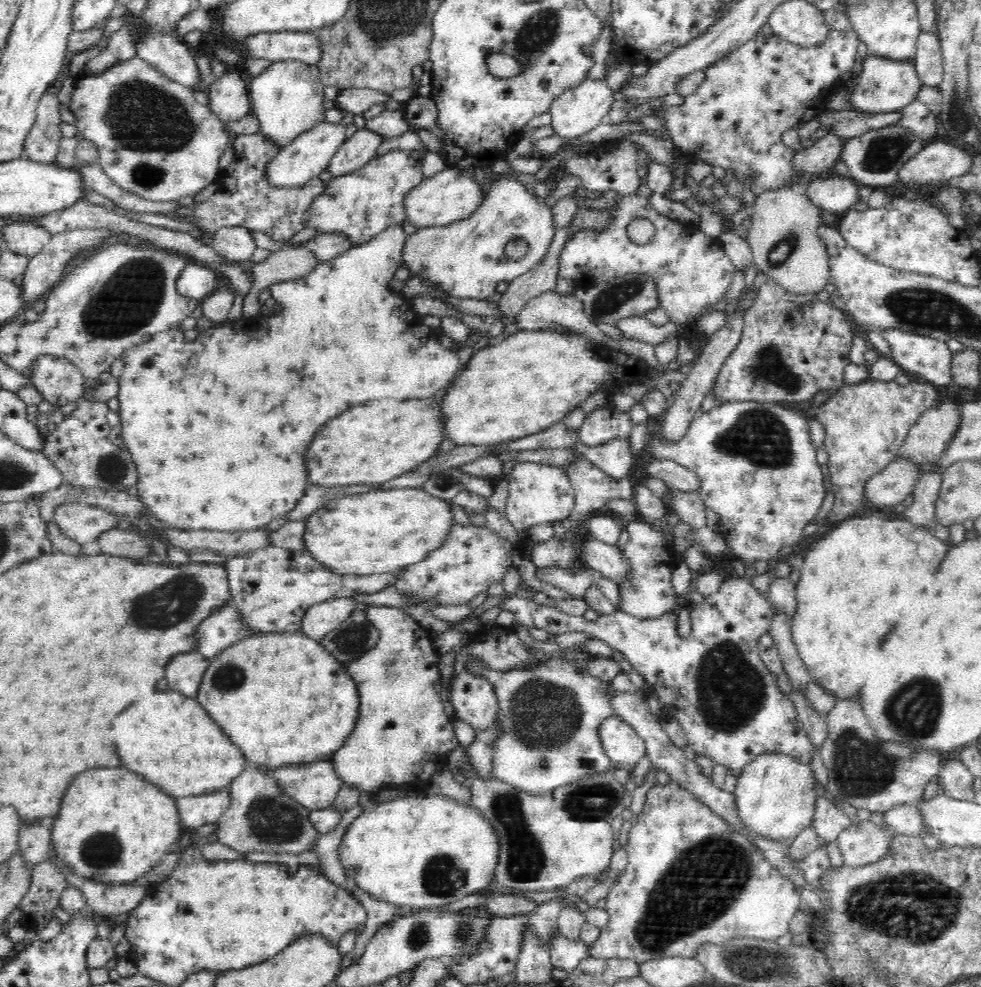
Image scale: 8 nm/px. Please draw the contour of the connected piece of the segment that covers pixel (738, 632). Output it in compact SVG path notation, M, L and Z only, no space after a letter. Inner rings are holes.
M733 574L720 585L718 592L704 596L702 602L691 600L688 606L691 620L690 638L682 638L680 652L678 644L674 646L676 654L666 654L666 646L660 644L658 617L642 620L622 610L616 610L612 614L600 615L596 622L592 622L582 615L568 615L556 606L536 603L528 595L502 599L500 603L504 609L512 610L519 624L530 629L544 628L552 636L570 631L586 632L604 640L614 650L620 650L624 654L622 658L626 658L632 664L632 668L644 677L650 694L662 702L666 717L678 720L692 751L695 751L697 756L712 758L716 765L728 767L734 776L738 777L744 766L765 753L786 753L808 766L812 762L816 749L797 717L795 704L788 694L780 691L776 683L777 676L764 664L759 655L759 638L769 632L776 608L767 599L766 594L760 592L748 578Z

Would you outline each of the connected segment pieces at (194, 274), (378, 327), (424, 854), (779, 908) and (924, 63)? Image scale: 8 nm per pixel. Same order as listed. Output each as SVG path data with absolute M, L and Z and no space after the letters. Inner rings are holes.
M188 264L177 280L177 292L197 303L211 296L218 288L218 276L208 267Z
M396 224L380 232L373 240L368 240L368 243L354 245L339 258L319 263L315 270L306 276L270 284L269 290L274 301L282 307L274 314L260 316L260 318L242 317L238 320L226 320L201 331L193 341L188 341L184 337L184 330L179 323L175 327L150 336L146 342L126 354L123 358L124 372L118 380L120 428L123 443L137 466L136 486L139 499L151 514L172 528L187 531L239 532L262 529L274 518L292 511L300 496L304 494L309 484L306 482L306 466L302 466L300 450L306 452L306 446L312 442L314 434L330 418L342 414L352 406L366 404L370 400L386 398L392 394L398 400L420 396L420 392L426 394L426 398L432 398L436 396L436 392L448 387L448 382L462 370L457 351L444 347L433 337L434 332L424 325L421 321L422 316L414 312L410 300L388 289L388 282L394 278L395 272L401 267L401 254L406 240L408 236L402 224ZM426 360L432 362L432 368L430 366L426 368Z
M424 793L417 797L398 797L394 800L384 801L379 805L369 806L364 809L342 835L342 843L338 848L338 859L342 864L344 874L348 880L356 884L360 889L366 891L370 897L379 901L392 903L394 906L398 906L402 909L438 909L446 904L452 904L452 902L464 898L464 896L468 896L468 894L474 894L474 892L478 892L478 890L480 890L480 892L484 891L494 885L495 868L496 864L498 864L500 853L500 842L500 837L496 836L495 829L480 815L480 811L473 805L466 806L440 794L428 795Z
M675 781L668 782L666 786L654 786L648 790L641 813L633 819L632 828L628 833L626 851L628 851L628 865L606 896L605 909L609 914L608 924L600 927L599 937L588 948L588 957L594 959L630 959L641 963L664 957L694 957L698 948L707 943L726 944L728 940L748 938L774 941L779 936L790 933L788 927L790 920L800 910L800 891L783 878L779 871L774 869L772 863L767 862L762 857L762 852L744 834L738 834L737 831L734 831L729 826L729 822L711 812L711 808L707 804L704 804L687 789L680 788Z
M937 30L921 32L914 61L923 84L939 86L944 76L944 59Z

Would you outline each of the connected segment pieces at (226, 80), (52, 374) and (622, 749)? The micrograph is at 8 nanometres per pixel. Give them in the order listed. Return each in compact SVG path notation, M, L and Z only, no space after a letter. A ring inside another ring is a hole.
M238 72L215 79L208 88L209 108L225 123L234 122L251 114L249 90L240 86Z
M40 354L36 356L31 365L31 382L36 390L42 394L43 400L52 402L52 404L68 404L68 402L76 402L82 398L84 394L84 379L80 368L71 364L67 358L52 356L51 354Z
M617 714L601 722L599 734L613 769L625 768L632 772L636 763L647 756L644 739Z

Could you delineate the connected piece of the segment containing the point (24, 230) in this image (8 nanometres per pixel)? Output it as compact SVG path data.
M8 223L4 231L6 231L5 249L29 259L38 256L53 236L34 223Z

